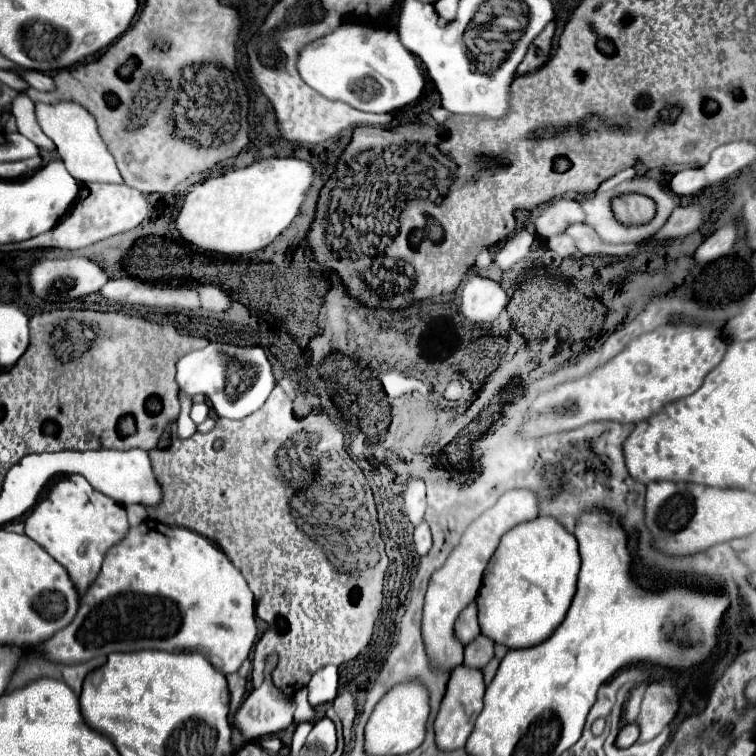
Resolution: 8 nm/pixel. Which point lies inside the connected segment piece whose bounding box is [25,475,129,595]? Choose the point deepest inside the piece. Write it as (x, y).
(76, 524)

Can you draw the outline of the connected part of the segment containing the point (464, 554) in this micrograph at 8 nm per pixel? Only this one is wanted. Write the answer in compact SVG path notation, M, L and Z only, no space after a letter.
M513 489L503 493L491 509L487 509L479 519L475 519L469 525L469 529L461 537L461 543L451 551L445 565L433 573L423 607L423 639L433 665L455 669L459 663L463 663L463 645L455 635L455 619L463 611L463 607L475 599L481 587L483 571L491 555L499 547L501 537L515 525L535 519L537 515L539 515L539 507L537 507L537 495L533 491Z

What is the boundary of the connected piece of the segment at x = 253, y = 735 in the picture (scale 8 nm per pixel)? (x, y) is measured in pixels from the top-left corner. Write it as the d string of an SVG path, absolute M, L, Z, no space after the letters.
M267 679L245 699L235 715L235 727L243 733L245 741L249 741L287 729L293 713L293 699Z

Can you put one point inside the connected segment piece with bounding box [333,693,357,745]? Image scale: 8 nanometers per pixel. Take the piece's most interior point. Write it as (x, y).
(344, 704)

